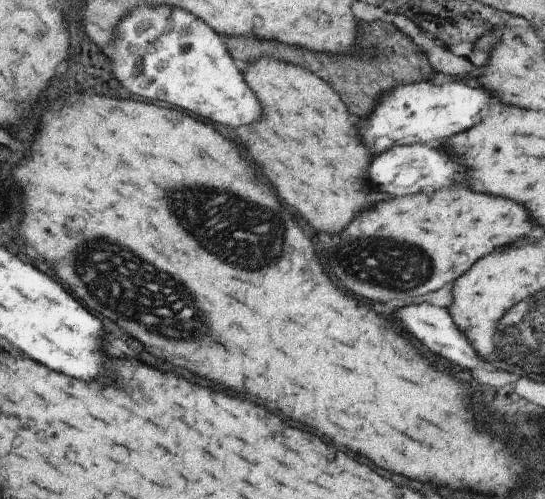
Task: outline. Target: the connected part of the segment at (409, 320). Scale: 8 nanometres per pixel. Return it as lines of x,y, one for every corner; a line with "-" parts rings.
419,303
419,305
407,305
403,309
397,311
397,317
401,321
401,325
405,327
407,333
411,333
415,339
419,339
431,353
457,363
463,369
473,369
479,367
479,355
475,355
475,351
471,349
469,341
465,339
465,335
453,325
449,313
445,309
437,309
431,307
429,303

